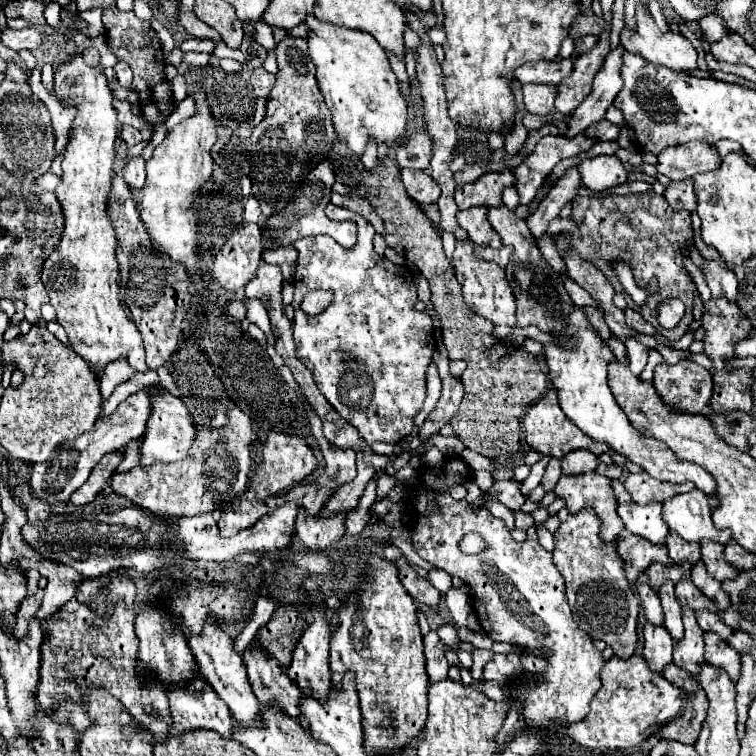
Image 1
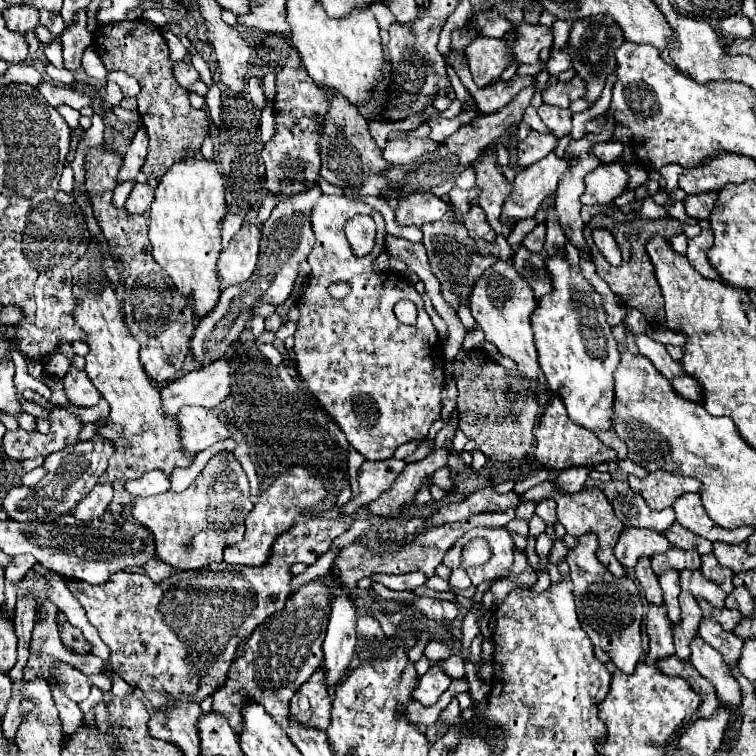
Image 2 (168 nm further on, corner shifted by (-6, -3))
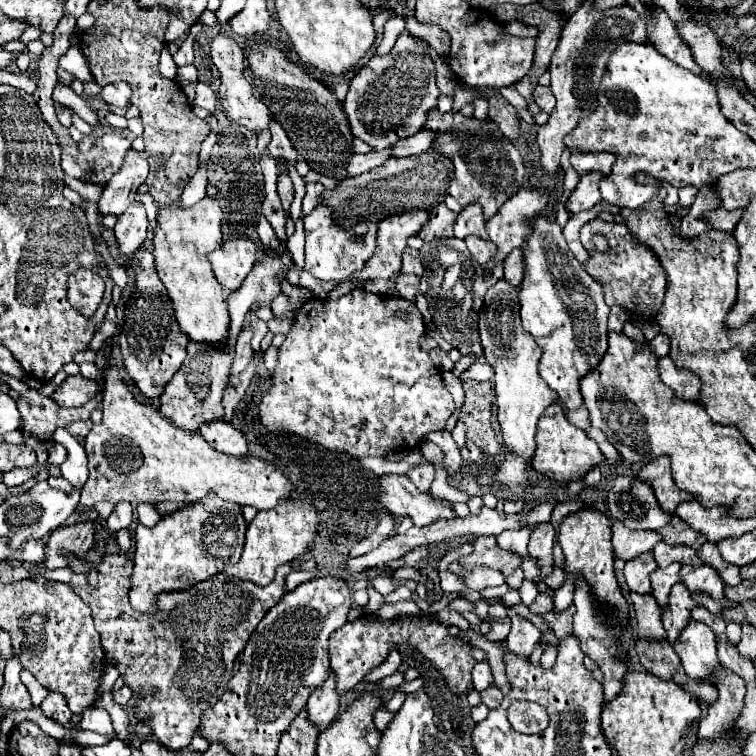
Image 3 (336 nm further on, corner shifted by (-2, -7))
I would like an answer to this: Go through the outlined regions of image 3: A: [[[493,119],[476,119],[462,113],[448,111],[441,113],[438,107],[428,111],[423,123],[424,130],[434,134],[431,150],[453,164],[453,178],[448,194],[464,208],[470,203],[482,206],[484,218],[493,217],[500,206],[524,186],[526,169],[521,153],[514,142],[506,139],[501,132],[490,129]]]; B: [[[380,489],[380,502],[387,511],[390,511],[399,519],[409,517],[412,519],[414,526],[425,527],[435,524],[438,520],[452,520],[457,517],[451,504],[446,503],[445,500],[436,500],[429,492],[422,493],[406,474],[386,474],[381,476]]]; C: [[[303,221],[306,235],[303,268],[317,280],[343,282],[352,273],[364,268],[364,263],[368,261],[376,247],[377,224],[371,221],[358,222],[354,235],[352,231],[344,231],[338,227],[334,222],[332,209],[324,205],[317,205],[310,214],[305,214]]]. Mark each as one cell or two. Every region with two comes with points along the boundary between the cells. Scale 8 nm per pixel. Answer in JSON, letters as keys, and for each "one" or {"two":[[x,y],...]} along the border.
{"A":"one","B":"one","C":"one"}

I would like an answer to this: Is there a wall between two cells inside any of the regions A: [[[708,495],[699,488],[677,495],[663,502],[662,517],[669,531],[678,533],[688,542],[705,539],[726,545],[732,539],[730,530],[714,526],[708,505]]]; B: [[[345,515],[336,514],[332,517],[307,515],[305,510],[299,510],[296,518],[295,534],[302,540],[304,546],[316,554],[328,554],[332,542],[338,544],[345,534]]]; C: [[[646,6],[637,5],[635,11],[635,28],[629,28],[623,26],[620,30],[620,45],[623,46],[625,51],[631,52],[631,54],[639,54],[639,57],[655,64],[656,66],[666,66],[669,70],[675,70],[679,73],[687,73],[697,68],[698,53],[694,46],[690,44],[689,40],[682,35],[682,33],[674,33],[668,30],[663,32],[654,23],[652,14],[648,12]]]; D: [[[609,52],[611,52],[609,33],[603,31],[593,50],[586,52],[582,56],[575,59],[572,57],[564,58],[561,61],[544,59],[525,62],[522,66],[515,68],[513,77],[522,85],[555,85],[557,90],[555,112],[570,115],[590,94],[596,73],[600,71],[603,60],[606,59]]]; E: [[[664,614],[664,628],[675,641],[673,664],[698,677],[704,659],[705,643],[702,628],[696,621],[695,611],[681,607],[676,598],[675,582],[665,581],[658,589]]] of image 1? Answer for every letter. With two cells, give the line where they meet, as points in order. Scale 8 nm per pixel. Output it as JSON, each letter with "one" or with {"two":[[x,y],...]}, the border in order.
{"A":"one","B":"one","C":"one","D":{"two":[[573,59],[572,71],[555,85]]},"E":{"two":[[681,607],[683,634],[675,641]]}}

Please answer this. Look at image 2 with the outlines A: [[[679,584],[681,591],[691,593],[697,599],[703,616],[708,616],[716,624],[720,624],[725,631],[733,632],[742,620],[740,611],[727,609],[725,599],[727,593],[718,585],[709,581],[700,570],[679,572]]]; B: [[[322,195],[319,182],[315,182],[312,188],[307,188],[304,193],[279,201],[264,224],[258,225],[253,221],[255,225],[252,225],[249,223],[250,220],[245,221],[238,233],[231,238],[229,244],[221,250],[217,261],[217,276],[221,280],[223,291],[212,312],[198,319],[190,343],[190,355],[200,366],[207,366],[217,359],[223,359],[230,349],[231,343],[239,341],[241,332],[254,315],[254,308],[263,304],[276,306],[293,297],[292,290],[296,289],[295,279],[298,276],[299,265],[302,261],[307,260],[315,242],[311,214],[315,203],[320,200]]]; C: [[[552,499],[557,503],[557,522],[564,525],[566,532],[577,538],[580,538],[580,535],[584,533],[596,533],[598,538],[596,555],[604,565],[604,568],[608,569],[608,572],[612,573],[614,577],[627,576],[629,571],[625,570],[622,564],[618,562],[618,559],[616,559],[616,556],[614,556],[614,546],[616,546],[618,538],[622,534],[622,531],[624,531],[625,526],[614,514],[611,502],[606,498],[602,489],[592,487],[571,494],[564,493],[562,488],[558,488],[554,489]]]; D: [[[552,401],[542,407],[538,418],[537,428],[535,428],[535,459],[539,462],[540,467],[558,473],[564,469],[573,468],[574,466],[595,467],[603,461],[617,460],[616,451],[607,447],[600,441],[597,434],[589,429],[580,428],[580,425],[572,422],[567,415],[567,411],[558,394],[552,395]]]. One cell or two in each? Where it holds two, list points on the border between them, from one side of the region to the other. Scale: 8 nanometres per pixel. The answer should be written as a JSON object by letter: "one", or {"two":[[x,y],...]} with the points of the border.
{"A":{"two":[[697,600],[704,599],[718,608],[725,606]]},"B":{"two":[[260,225],[258,258],[254,270],[242,283],[225,285],[223,287]]},"C":"one","D":"one"}

